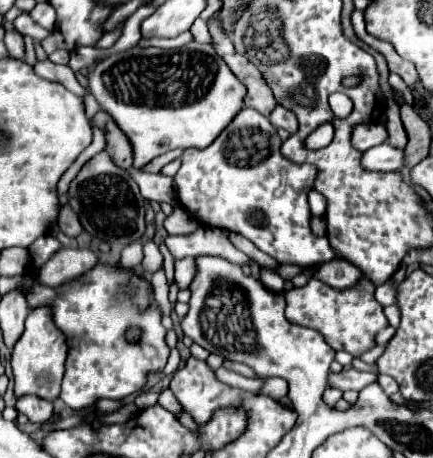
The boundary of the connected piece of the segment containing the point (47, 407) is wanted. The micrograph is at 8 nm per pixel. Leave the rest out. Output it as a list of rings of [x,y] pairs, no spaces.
[[[23,396],[17,398],[17,406],[15,406],[21,414],[25,414],[31,422],[47,422],[53,414],[53,404],[35,396]]]

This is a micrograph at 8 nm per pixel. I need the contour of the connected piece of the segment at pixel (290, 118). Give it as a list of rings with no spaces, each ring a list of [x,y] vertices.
[[[275,106],[275,110],[269,114],[269,122],[275,128],[287,130],[289,134],[295,134],[297,132],[297,118],[295,118],[295,114],[289,112],[289,110],[285,110],[283,106]]]

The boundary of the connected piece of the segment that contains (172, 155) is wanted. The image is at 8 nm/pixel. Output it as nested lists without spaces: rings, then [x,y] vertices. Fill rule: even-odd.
[[[171,150],[171,152],[165,152],[165,154],[161,154],[161,156],[153,158],[145,168],[141,168],[141,172],[159,172],[167,162],[171,162],[171,160],[179,158],[179,156],[181,156],[181,152],[183,152],[183,150]]]

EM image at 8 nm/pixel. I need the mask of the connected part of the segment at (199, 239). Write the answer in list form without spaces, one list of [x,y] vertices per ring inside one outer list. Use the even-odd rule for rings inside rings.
[[[201,226],[199,230],[195,230],[193,234],[187,234],[187,236],[167,236],[165,244],[175,260],[181,260],[187,256],[197,258],[197,256],[211,254],[211,256],[223,256],[229,262],[239,264],[239,266],[249,264],[249,258],[243,252],[239,252],[229,242],[229,238],[223,236],[223,232],[219,228]]]

